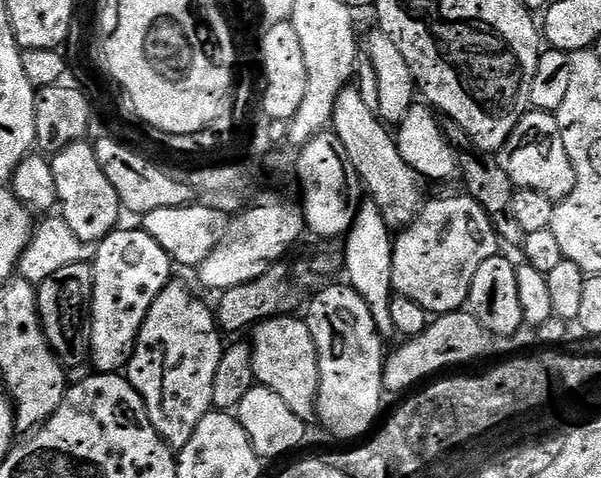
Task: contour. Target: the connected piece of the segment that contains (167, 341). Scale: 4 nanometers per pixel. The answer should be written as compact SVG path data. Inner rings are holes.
M169 283L154 299L140 328L132 358L128 360L126 376L134 391L142 395L150 423L154 423L154 431L158 431L171 449L179 451L190 443L190 435L194 435L198 423L202 423L207 413L213 412L214 371L218 371L226 341L217 326L213 310L209 306L207 309L186 286L176 284Z

